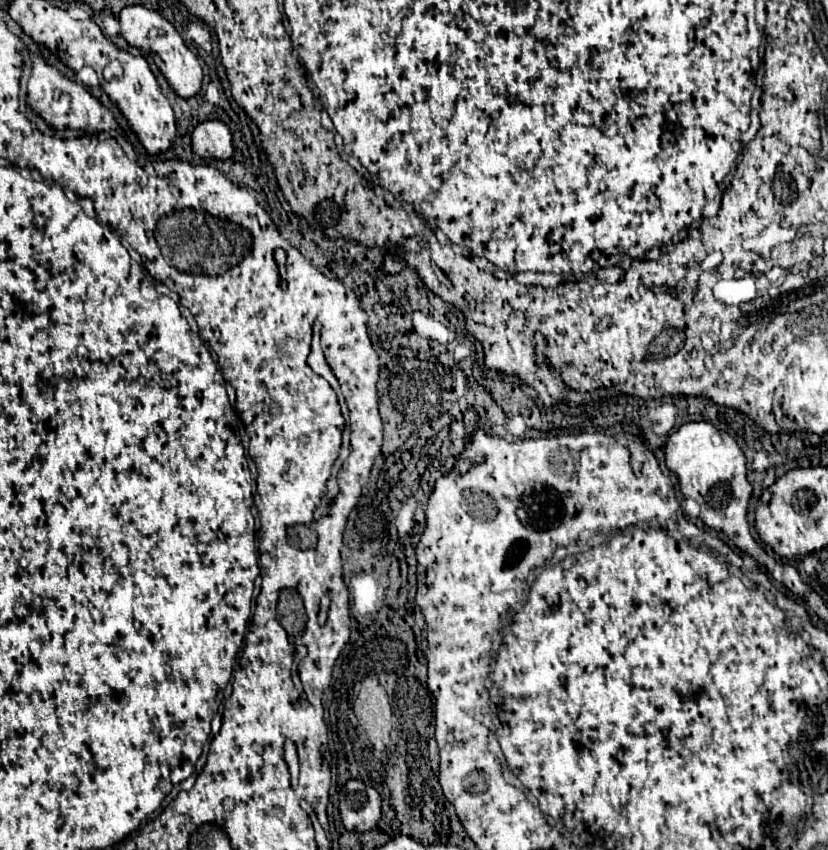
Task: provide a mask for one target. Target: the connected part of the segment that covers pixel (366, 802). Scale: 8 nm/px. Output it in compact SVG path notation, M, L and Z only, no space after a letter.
M350 779L340 791L340 815L348 831L366 833L382 817L382 797L374 787Z

